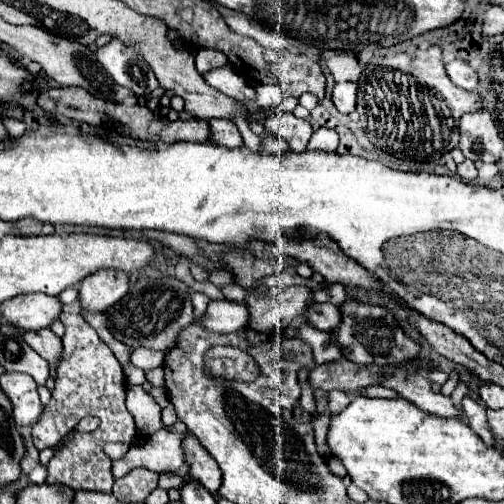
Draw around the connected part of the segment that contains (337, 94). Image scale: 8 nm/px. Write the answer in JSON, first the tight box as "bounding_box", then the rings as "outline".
{"bounding_box":[332,83,356,113],"outline":[[[338,83],[332,93],[332,101],[340,113],[352,113],[356,109],[356,83]]]}

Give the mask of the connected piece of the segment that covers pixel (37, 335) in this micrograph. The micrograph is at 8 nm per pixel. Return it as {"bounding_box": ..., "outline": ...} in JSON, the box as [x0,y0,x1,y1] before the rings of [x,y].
{"bounding_box":[24,329,62,367],"outline":[[[40,329],[40,331],[26,331],[24,341],[38,353],[42,355],[52,367],[56,365],[56,359],[60,357],[62,351],[62,341],[56,337],[50,329]]]}

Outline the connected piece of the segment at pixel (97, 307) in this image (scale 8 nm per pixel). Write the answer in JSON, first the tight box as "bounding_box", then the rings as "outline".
{"bounding_box":[80,271,128,313],"outline":[[[98,271],[86,277],[80,285],[80,307],[94,313],[106,313],[128,291],[126,273]]]}

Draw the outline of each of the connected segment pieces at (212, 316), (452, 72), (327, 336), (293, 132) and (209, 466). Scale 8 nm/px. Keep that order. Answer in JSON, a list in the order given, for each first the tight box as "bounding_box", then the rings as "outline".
[{"bounding_box":[198,301,248,333],"outline":[[[212,301],[198,323],[212,333],[236,333],[248,325],[248,309],[234,301]]]},{"bounding_box":[446,59,478,91],"outline":[[[462,59],[450,61],[446,65],[446,73],[448,73],[448,77],[452,79],[454,85],[458,85],[466,91],[476,91],[478,75],[476,75],[476,71],[472,71],[472,67],[466,61],[462,61]]]},{"bounding_box":[296,321,344,363],"outline":[[[304,321],[300,327],[296,327],[296,335],[298,339],[302,339],[304,343],[308,343],[312,347],[314,353],[314,361],[316,363],[326,363],[326,361],[336,361],[340,357],[344,357],[342,347],[334,341],[330,331],[320,331],[314,329],[308,321]]]},{"bounding_box":[264,111,312,151],"outline":[[[276,111],[276,113],[270,113],[264,119],[264,123],[272,133],[280,135],[292,151],[306,151],[306,145],[312,137],[312,127],[306,119],[294,117],[294,113]]]},{"bounding_box":[182,435,222,493],"outline":[[[184,435],[182,439],[182,451],[184,451],[184,463],[190,467],[188,473],[200,481],[210,493],[216,493],[222,483],[222,473],[216,465],[216,461],[202,449],[202,443],[194,435]]]}]

